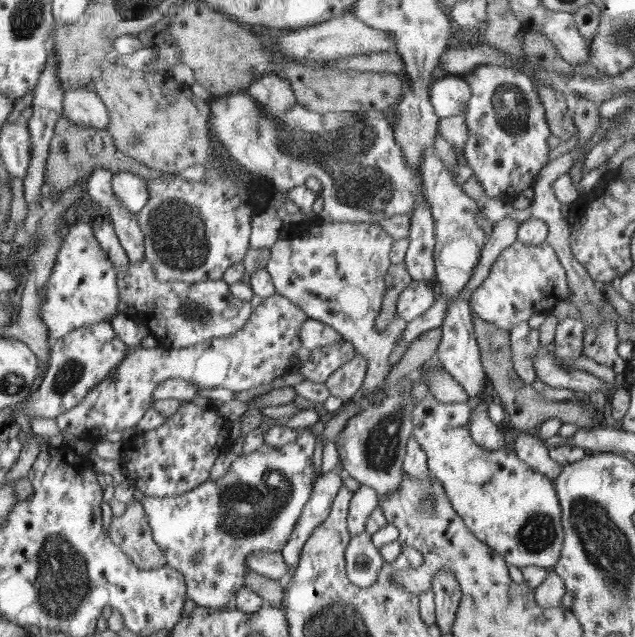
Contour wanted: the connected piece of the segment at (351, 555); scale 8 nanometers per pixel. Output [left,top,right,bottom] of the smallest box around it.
[346,532,385,588]

